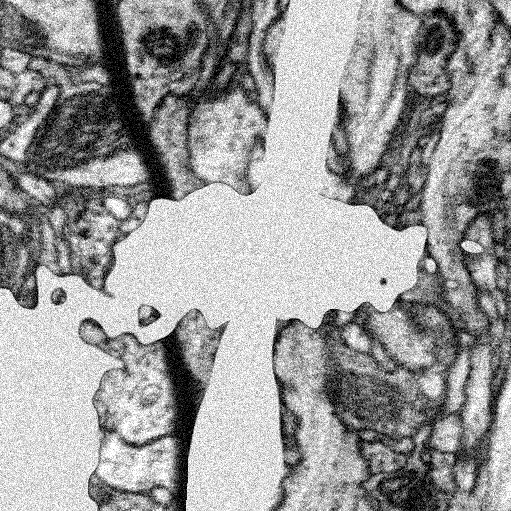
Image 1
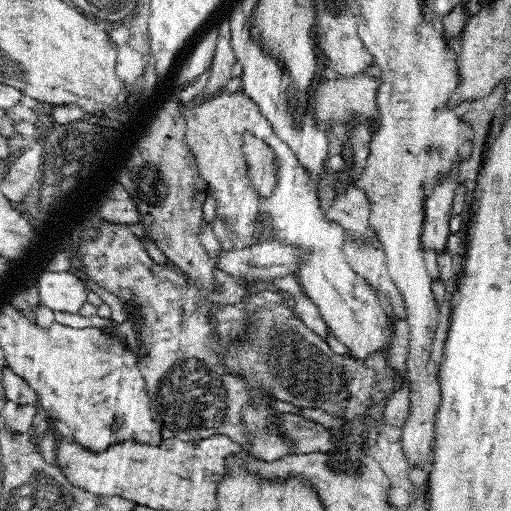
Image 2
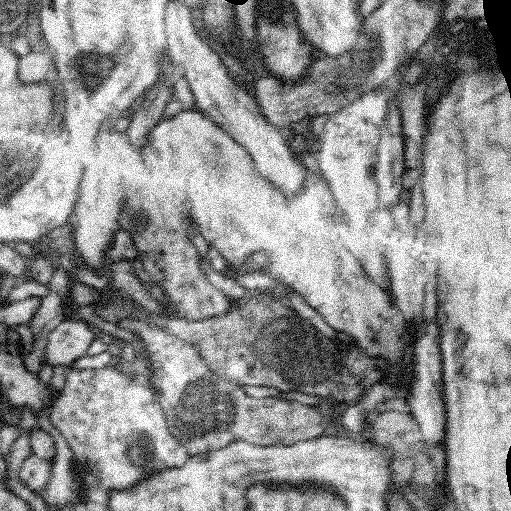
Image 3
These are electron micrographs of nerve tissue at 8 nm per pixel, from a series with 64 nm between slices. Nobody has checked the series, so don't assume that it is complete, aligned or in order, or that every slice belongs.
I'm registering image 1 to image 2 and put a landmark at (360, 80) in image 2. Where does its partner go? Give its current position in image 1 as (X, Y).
(432, 115)

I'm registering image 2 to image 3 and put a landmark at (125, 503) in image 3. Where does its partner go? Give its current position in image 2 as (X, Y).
(97, 475)

